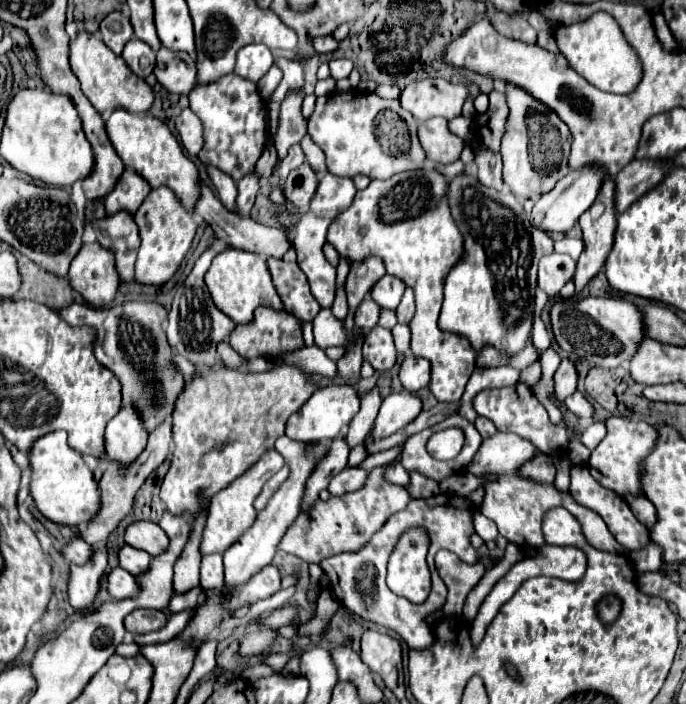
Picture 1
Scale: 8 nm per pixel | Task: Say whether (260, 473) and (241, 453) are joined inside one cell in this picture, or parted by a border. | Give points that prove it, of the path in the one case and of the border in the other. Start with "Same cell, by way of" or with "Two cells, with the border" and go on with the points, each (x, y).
Two cells, with the border (222, 490), (231, 485), (232, 481), (243, 476), (248, 469), (251, 469), (251, 466), (254, 466), (256, 461), (263, 457), (264, 453), (275, 448)

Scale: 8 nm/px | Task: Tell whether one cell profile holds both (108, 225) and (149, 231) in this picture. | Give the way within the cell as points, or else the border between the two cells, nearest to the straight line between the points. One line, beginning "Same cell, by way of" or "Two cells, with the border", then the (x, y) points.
Two cells, with the border (133, 214), (141, 239), (135, 264), (135, 280)

